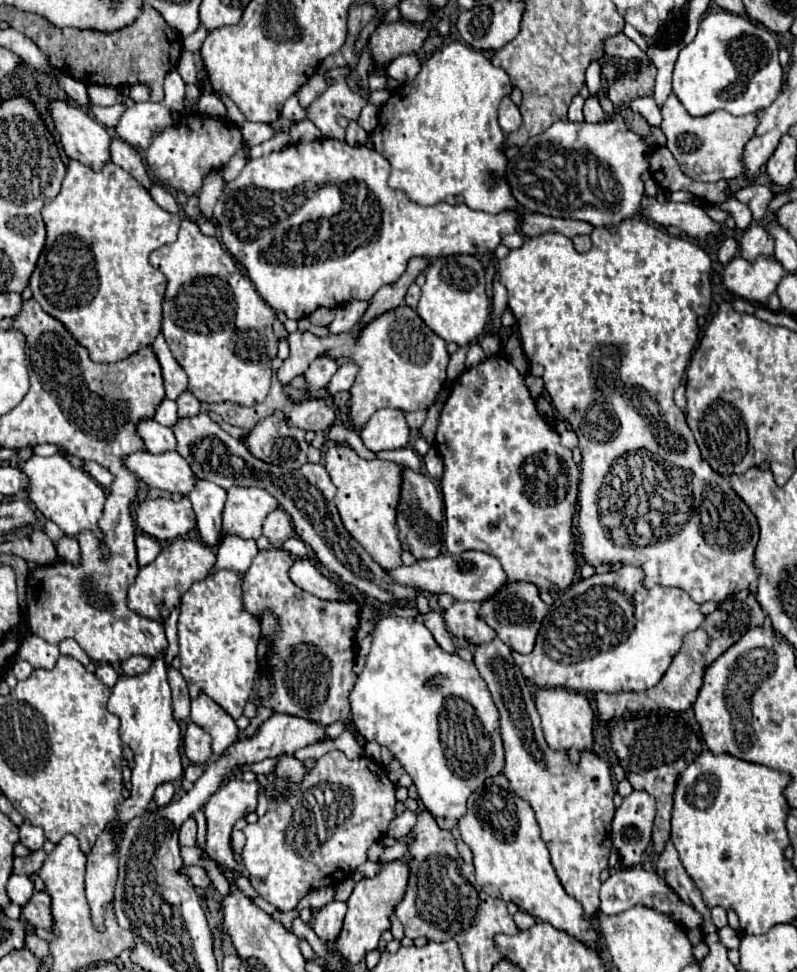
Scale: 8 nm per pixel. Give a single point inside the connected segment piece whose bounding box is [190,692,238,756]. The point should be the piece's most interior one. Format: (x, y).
(206, 713)

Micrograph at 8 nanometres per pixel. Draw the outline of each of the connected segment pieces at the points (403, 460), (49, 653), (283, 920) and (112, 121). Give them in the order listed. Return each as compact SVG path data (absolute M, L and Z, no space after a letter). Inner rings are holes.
M410 446L400 448L400 450L381 451L376 453L376 457L378 459L392 460L392 462L396 462L396 464L400 464L400 466L406 466L406 468L418 472L418 474L422 472L420 456L418 456Z
M28 634L28 636L24 636L24 640L20 644L18 656L24 658L26 662L30 662L34 668L52 670L56 666L60 652L58 652L56 644L48 644L44 638Z
M276 910L274 914L272 914L272 918L274 918L274 922L278 922L278 924L282 924L284 928L292 928L292 920L298 916L298 910L290 910L290 912L280 912L280 910Z
M92 100L88 102L88 112L104 126L108 128L114 128L116 126L116 118L120 118L120 110L124 110L124 104L116 104L116 106L110 106L110 108L104 108L104 106L98 106L94 104Z

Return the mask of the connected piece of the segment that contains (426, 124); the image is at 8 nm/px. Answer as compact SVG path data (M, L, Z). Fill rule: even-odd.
M448 42L444 44L442 48L434 50L426 62L422 64L422 70L418 72L418 76L408 82L408 84L402 84L400 88L394 90L394 94L390 94L388 102L380 108L380 122L376 126L376 130L372 132L372 140L374 140L374 148L376 152L382 152L384 158L388 158L388 162L392 164L392 174L388 178L388 184L394 188L394 190L402 190L412 202L420 204L420 206L430 206L430 204L436 204L436 202L448 202L448 204L466 204L468 208L472 210L482 210L482 212L492 212L492 214L498 214L500 210L510 210L510 208L516 208L516 200L512 198L512 192L508 190L508 182L504 182L504 170L506 170L506 156L504 152L500 150L502 142L504 142L504 132L500 130L498 126L498 116L496 116L496 110L498 110L498 104L500 100L512 92L512 84L510 84L510 78L504 70L496 68L488 58L484 58L484 54L480 50L474 50L462 42Z

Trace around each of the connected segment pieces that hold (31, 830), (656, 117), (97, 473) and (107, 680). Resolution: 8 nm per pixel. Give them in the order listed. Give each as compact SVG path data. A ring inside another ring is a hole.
M24 822L22 826L20 826L20 842L30 850L30 852L36 852L36 850L40 850L42 848L42 844L44 844L44 832L40 830L40 828L36 828L36 826L32 826L32 824L28 824L28 822Z
M648 96L648 98L636 98L636 102L630 102L630 106L632 106L632 110L636 110L638 114L646 116L648 124L660 126L662 116L660 116L660 110L658 110L654 98L650 98L650 96Z
M84 460L82 462L82 470L84 472L88 472L98 484L102 484L104 488L108 488L110 484L112 484L112 474L108 472L108 470L104 470L102 466L98 466L96 462L92 462L92 460Z
M100 664L98 670L96 670L96 676L98 676L98 680L102 680L108 688L112 688L112 686L116 684L116 680L118 680L118 674L116 674L116 670L114 670L110 664Z

